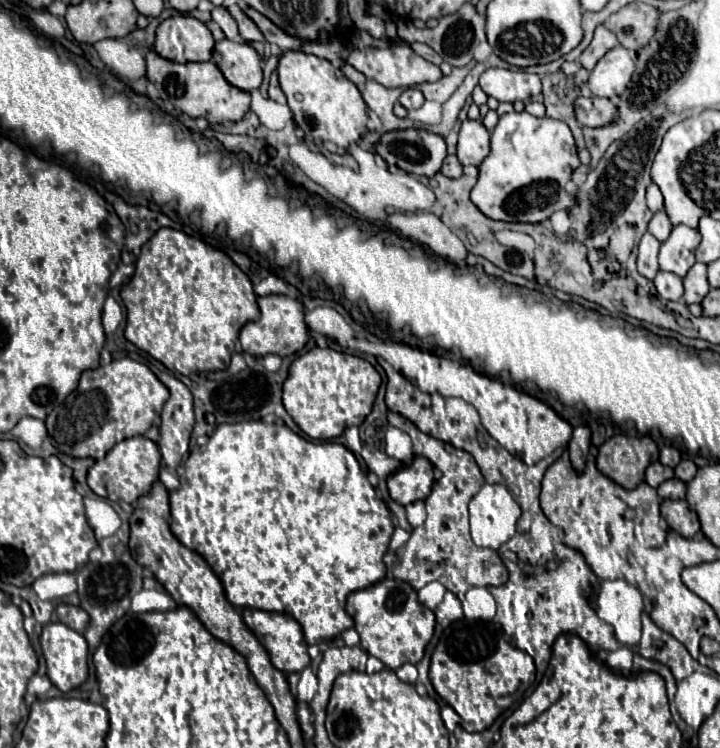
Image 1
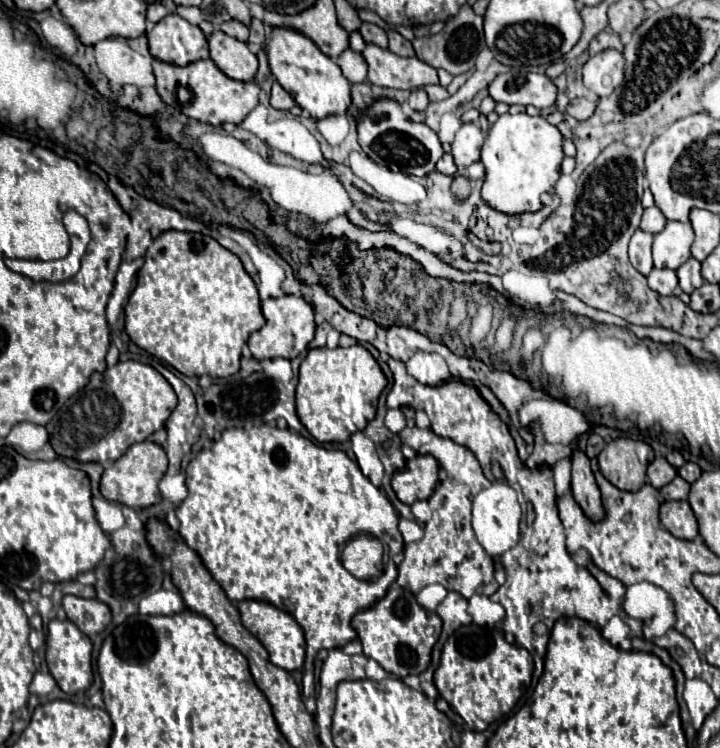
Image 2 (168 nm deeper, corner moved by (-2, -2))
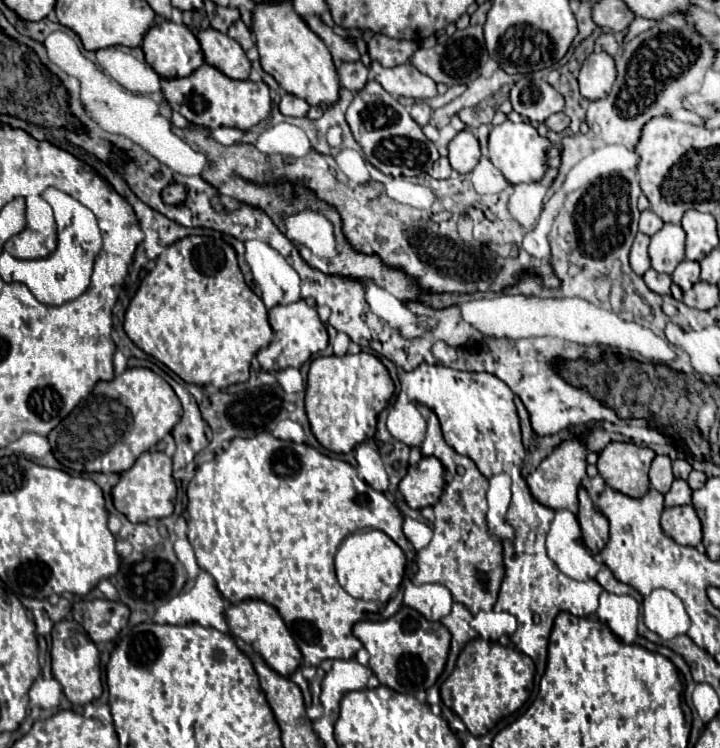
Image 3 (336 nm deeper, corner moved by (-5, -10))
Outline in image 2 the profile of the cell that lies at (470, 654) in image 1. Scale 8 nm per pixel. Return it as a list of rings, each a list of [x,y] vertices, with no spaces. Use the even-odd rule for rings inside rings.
[[[470,624],[458,628],[444,644],[440,666],[434,672],[434,684],[440,696],[464,718],[468,728],[482,732],[514,708],[530,686],[532,670],[534,660],[530,652],[508,644],[502,630]]]

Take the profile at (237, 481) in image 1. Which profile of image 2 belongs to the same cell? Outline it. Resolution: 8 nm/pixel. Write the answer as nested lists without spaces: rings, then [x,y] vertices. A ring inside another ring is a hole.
[[[260,424],[254,428],[228,428],[222,432],[222,438],[208,450],[202,450],[186,468],[186,488],[188,488],[188,498],[176,508],[176,518],[180,522],[180,536],[184,538],[184,542],[200,556],[200,560],[204,562],[204,566],[208,568],[208,572],[212,574],[212,578],[222,586],[222,590],[226,592],[226,596],[230,600],[264,600],[274,604],[276,608],[288,612],[294,616],[294,620],[300,624],[300,628],[304,630],[304,638],[306,638],[306,664],[304,664],[304,674],[310,676],[312,674],[312,662],[318,650],[326,648],[344,648],[344,644],[352,642],[356,638],[354,628],[350,626],[350,620],[354,616],[354,612],[360,612],[362,608],[370,608],[370,604],[374,604],[374,600],[380,600],[386,590],[390,588],[390,584],[396,580],[396,566],[390,562],[384,568],[384,574],[380,578],[374,578],[372,582],[362,582],[356,580],[350,572],[346,572],[342,568],[340,562],[340,550],[344,546],[344,542],[348,542],[352,536],[366,532],[372,534],[376,538],[380,538],[384,544],[390,546],[392,554],[398,554],[398,550],[404,548],[404,540],[402,534],[398,530],[398,512],[394,510],[394,506],[390,504],[390,500],[386,496],[382,496],[382,492],[362,474],[362,470],[358,468],[358,464],[354,460],[350,460],[342,450],[326,450],[324,446],[314,444],[312,440],[294,434],[290,430],[280,430],[280,428],[272,428],[270,424]]]

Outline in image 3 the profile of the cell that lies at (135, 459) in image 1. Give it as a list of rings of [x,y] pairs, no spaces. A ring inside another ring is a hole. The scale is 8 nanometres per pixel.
[[[149,450],[143,452],[137,462],[121,474],[119,482],[111,490],[115,508],[125,514],[131,522],[145,522],[151,518],[165,518],[173,514],[175,504],[175,482],[171,476],[171,458],[165,452]]]

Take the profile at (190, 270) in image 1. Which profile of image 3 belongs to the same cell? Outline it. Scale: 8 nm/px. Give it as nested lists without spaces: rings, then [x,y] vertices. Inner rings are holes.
[[[187,236],[185,240],[171,244],[157,258],[155,268],[143,278],[129,302],[125,312],[125,332],[145,354],[155,356],[187,384],[213,384],[215,388],[247,382],[253,356],[273,338],[267,308],[245,284],[235,260],[235,250],[223,240],[209,240],[203,236]]]

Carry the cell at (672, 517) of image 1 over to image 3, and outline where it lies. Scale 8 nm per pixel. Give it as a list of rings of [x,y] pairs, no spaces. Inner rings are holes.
[[[693,506],[665,508],[661,516],[663,532],[683,546],[697,546],[701,542],[701,522]]]

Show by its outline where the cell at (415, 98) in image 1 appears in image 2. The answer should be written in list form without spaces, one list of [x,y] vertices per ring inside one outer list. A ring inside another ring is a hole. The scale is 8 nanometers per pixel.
[[[412,90],[410,98],[408,98],[408,104],[412,110],[418,110],[418,112],[424,112],[426,106],[428,106],[428,94],[424,90]]]

